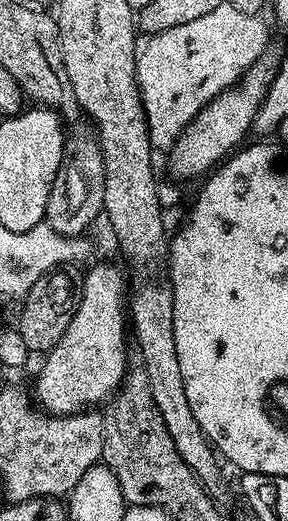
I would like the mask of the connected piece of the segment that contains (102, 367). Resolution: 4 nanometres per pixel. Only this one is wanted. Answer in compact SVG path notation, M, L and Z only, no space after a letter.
M97 264L89 273L84 273L81 282L81 297L63 338L59 338L57 345L44 357L45 365L42 366L41 373L37 376L36 403L54 416L69 416L72 412L83 412L94 406L101 406L97 404L103 403L105 399L108 401L120 389L127 371L125 336L127 340L125 276L113 264Z

